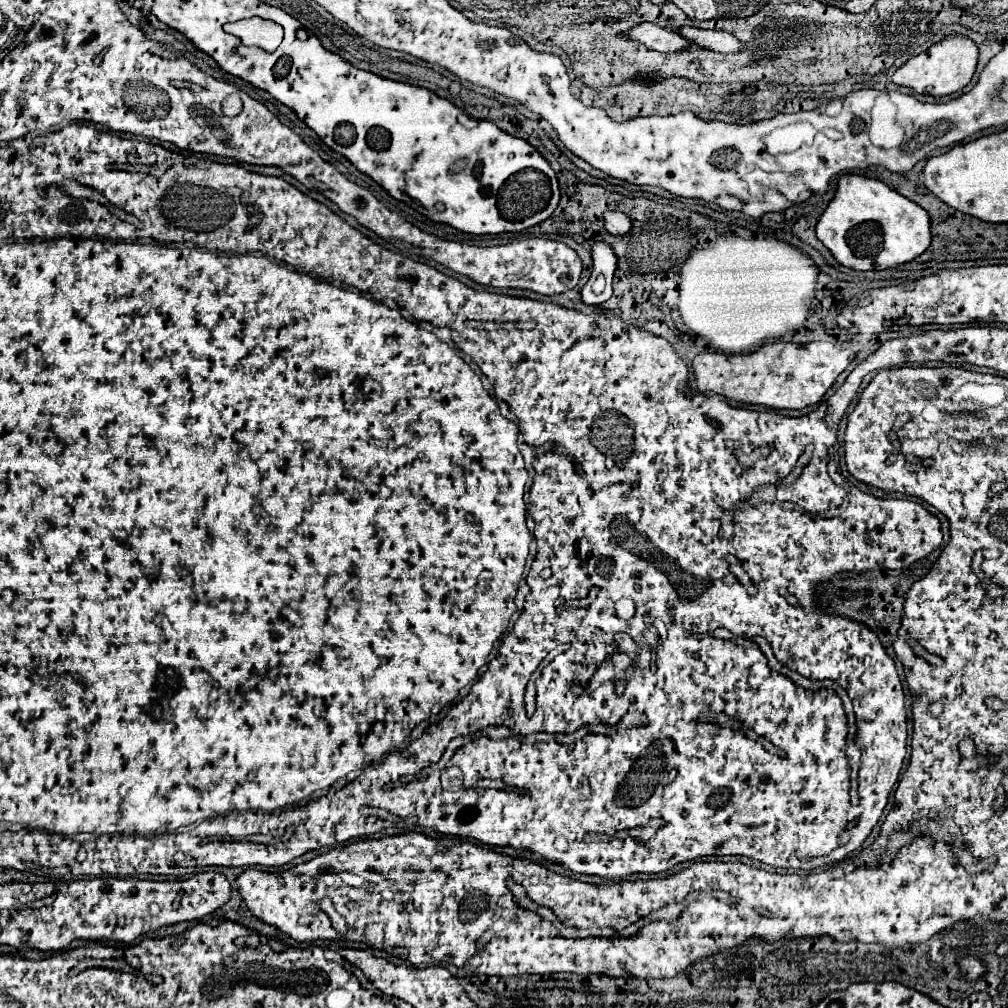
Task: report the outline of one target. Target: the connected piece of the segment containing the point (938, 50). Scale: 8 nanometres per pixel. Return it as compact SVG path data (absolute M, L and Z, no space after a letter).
M952 35L952 37L944 39L944 43L938 43L932 49L928 49L924 55L912 57L908 63L904 63L900 69L896 69L896 73L890 79L892 79L892 83L910 87L916 93L944 97L944 95L962 91L970 83L970 79L976 71L976 61L978 61L978 47L968 37Z

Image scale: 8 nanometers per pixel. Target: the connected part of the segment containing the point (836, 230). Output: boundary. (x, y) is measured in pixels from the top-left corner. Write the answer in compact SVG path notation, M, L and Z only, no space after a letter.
M842 175L834 199L816 225L816 237L848 269L894 269L916 259L930 247L930 215L878 179Z

